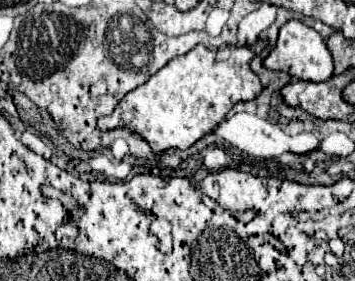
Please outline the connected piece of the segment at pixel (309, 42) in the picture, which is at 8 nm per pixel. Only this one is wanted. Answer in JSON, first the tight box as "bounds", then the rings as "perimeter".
{"bounds":[263,20,333,82],"perimeter":[[[289,20],[287,24],[281,26],[277,46],[263,60],[263,66],[269,70],[283,70],[283,72],[291,74],[291,78],[307,80],[307,82],[325,82],[333,76],[333,56],[327,48],[325,40],[319,36],[317,30],[313,30],[311,26],[307,26],[299,20]]]}

